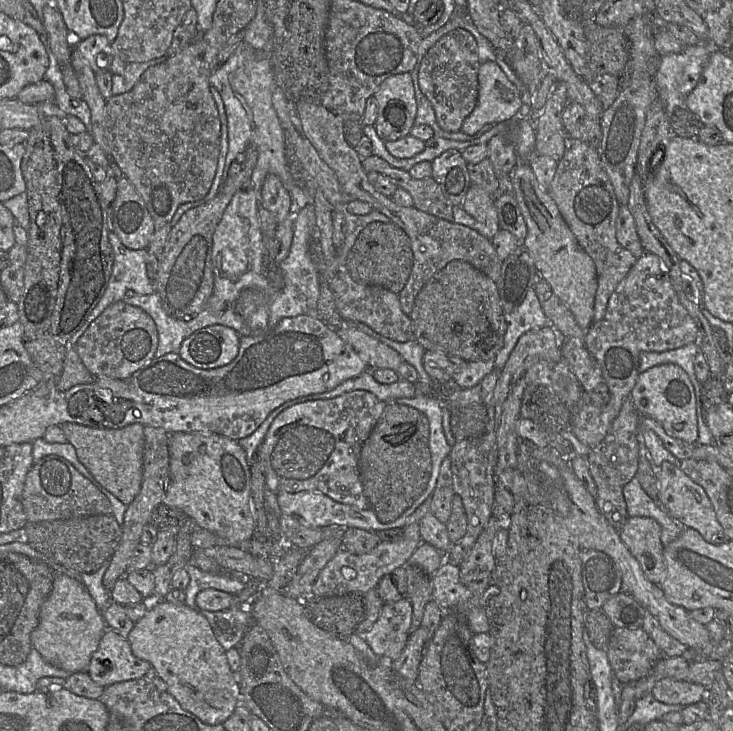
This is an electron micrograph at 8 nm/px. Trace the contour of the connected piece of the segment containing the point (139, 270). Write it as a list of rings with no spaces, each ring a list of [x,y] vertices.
[[[113,231],[109,232],[108,238],[114,252],[112,274],[105,293],[85,324],[91,324],[107,307],[123,300],[129,293],[148,295],[156,292],[155,283],[147,275],[147,250],[125,247]]]

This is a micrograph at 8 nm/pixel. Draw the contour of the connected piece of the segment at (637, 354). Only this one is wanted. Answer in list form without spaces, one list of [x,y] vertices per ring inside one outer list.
[[[645,252],[610,296],[604,317],[585,330],[584,345],[601,370],[610,399],[604,406],[596,407],[585,401],[582,392],[582,403],[572,415],[574,435],[590,449],[598,445],[608,433],[623,402],[629,399],[640,374],[641,355],[674,350],[698,343],[698,339],[697,325],[680,303],[663,262],[655,254]]]

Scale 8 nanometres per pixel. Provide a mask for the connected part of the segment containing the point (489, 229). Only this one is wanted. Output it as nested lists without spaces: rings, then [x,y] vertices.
[[[471,184],[461,208],[476,220],[478,232],[489,240],[500,229],[494,197],[481,187]]]

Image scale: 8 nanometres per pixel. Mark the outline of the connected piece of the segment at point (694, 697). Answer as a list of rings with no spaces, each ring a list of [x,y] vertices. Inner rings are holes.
[[[662,679],[651,691],[651,695],[664,704],[686,707],[705,701],[708,688],[686,681]]]

